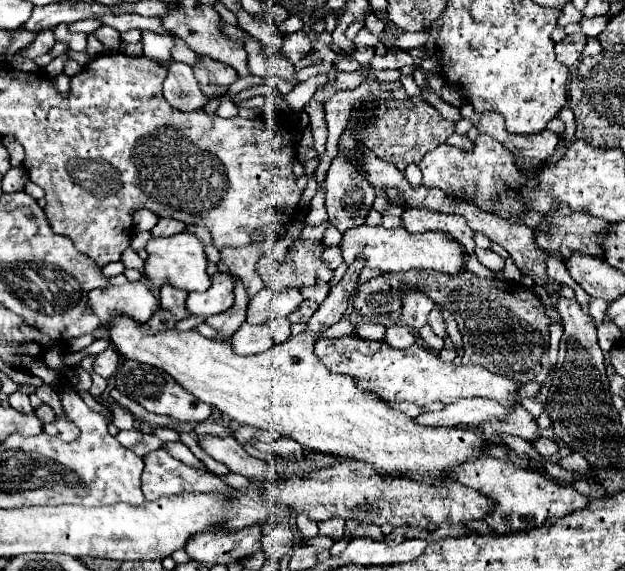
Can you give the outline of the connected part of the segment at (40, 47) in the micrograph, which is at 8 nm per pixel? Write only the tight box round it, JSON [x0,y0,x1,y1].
[19,29,55,59]

